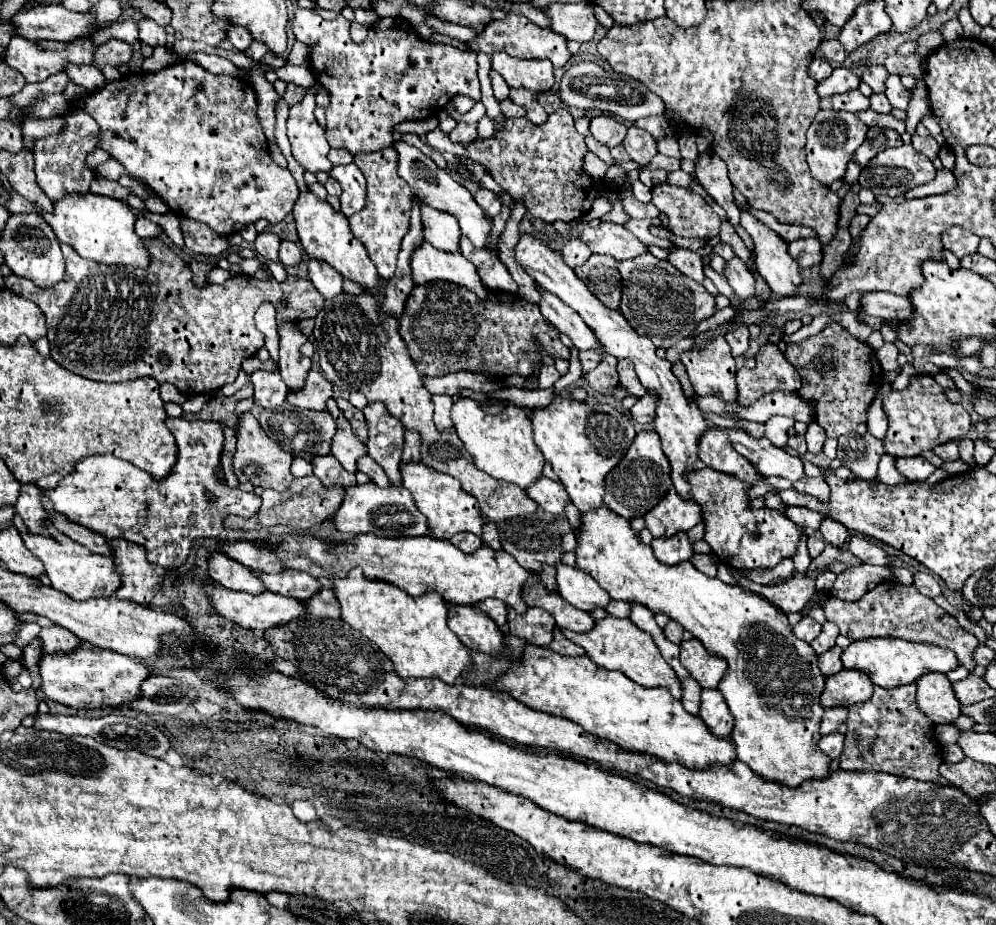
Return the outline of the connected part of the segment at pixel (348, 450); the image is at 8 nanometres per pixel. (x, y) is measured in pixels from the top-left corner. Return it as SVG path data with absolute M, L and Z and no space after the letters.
M330 399L330 405L328 405L328 413L334 415L334 419L338 421L338 433L334 435L334 457L340 461L340 465L344 469L348 469L350 473L356 471L356 461L364 455L368 455L368 449L366 445L354 435L350 423L344 419L344 415L340 413L338 405L334 399Z

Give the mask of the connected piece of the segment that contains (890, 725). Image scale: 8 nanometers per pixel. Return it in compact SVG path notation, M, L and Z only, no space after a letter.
M914 683L898 689L874 687L874 693L868 701L850 705L848 711L848 731L844 751L840 755L842 771L882 771L898 777L950 785L938 773L938 765L942 763L942 751L938 749L934 737L934 725L916 705Z

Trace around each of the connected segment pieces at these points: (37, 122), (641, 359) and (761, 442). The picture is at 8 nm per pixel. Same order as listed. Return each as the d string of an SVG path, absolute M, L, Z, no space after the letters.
M54 117L54 119L26 119L22 123L22 135L24 135L24 147L30 149L30 143L34 143L34 139L50 135L50 133L60 133L62 131L62 119Z
M522 233L514 247L514 255L516 255L516 261L524 267L524 271L530 277L534 277L534 281L542 283L542 287L556 293L566 305L570 305L582 317L582 321L596 335L598 343L610 355L614 355L616 359L630 359L636 367L636 375L638 375L640 383L650 393L658 393L654 431L658 433L658 437L662 441L662 451L666 453L666 457L670 461L670 477L672 477L672 483L674 483L678 495L682 495L684 499L690 499L690 493L688 493L690 487L686 481L686 473L692 471L692 463L698 459L698 437L706 431L706 423L702 419L702 413L698 413L698 405L694 401L686 401L686 397L678 385L678 379L674 377L674 373L670 373L672 363L658 359L654 343L650 339L634 333L634 329L630 329L630 323L622 317L620 311L604 307L602 301L598 301L598 297L594 297L590 293L590 289L576 277L576 273L564 263L560 251L550 249L536 235Z
M728 429L726 433L730 433L730 441L734 449L740 455L744 455L762 475L778 475L778 477L790 479L792 483L806 477L802 461L774 447L766 437L754 439L748 433L736 431L736 429Z

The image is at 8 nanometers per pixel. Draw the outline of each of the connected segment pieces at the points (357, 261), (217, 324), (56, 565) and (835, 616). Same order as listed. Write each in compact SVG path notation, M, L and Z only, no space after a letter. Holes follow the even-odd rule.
M310 191L300 193L298 199L294 201L292 215L294 215L294 221L296 221L298 239L300 239L302 247L306 249L306 253L310 257L330 263L340 275L344 275L344 277L360 283L362 287L376 289L380 285L380 277L378 277L378 273L374 269L374 263L370 261L370 257L366 253L366 247L350 231L348 219L340 211L334 211L328 201L318 199Z
M144 239L144 247L150 253L150 265L146 269L94 263L90 259L82 259L66 243L60 247L66 261L66 273L56 285L44 289L16 275L6 277L4 281L8 289L34 301L46 315L46 337L50 341L52 359L68 371L94 381L118 383L138 377L152 377L158 383L176 385L184 395L214 393L226 383L234 383L240 363L264 347L264 335L254 325L254 313L264 301L270 301L276 307L276 317L280 317L280 321L314 319L324 301L308 279L292 275L288 275L284 283L278 283L274 277L268 277L268 281L258 281L254 277L236 275L224 285L196 287L190 277L188 263L180 259L162 239ZM162 355L168 357L168 365L162 365Z
M18 515L14 517L14 525L16 525L24 545L44 563L46 575L54 589L66 593L68 597L72 597L76 601L86 601L90 597L110 597L118 589L120 577L118 577L118 573L114 573L114 563L112 563L110 555L92 553L90 549L74 543L70 537L66 537L64 533L60 533L54 527L48 527L50 535L34 535L24 527L24 523Z
M884 581L854 603L830 597L824 605L824 613L826 619L836 623L840 627L840 633L850 637L852 641L866 637L900 637L914 643L934 643L952 649L960 665L964 665L968 671L976 667L972 655L980 645L978 639L970 631L962 629L958 621L952 615L948 615L942 607L938 607L930 597L924 597L914 585L904 587L896 585L894 581Z

